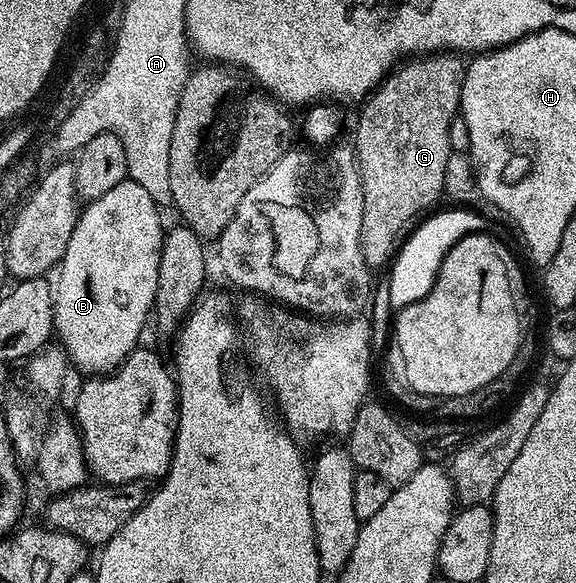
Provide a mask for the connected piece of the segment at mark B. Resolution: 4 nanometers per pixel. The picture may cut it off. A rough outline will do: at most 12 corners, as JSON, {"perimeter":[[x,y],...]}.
{"perimeter":[[128,179],[80,210],[56,340],[85,375],[138,348],[163,228]]}

